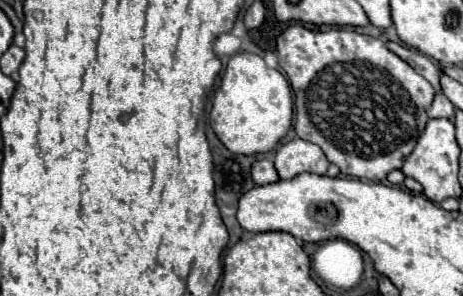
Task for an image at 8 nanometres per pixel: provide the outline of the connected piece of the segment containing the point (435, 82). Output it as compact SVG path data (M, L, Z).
M385 41L385 47L389 49L389 51L393 51L395 55L399 55L405 63L409 63L419 75L423 75L435 89L439 89L439 67L427 57L427 55L423 55L423 53L419 53L419 51L413 51L413 49L407 49L407 47L403 47L403 45L399 45L399 43L391 43L391 41Z

